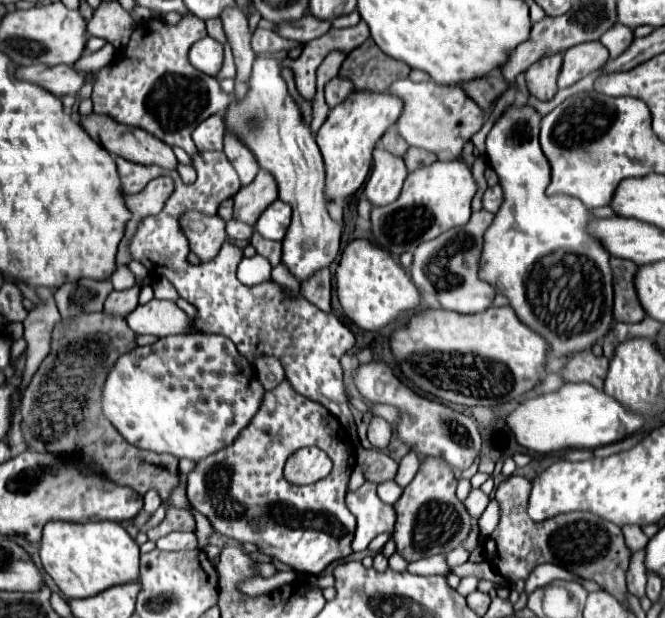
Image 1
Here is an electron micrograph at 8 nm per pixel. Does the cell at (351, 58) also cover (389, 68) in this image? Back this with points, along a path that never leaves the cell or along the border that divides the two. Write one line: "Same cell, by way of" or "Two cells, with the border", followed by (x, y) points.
Same cell, by way of (371, 54)

